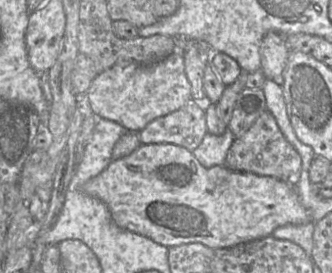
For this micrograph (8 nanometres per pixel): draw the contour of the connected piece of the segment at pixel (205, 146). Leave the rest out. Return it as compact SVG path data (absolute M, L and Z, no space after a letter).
M229 128L222 135L207 133L192 153L205 168L224 166L227 153L234 140L235 136Z

